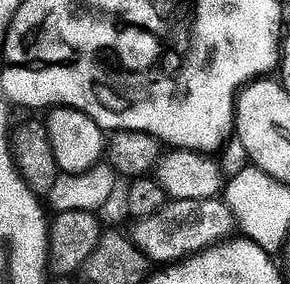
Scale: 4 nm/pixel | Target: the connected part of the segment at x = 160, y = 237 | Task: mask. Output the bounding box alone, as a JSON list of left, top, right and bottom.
[130,199,237,267]

